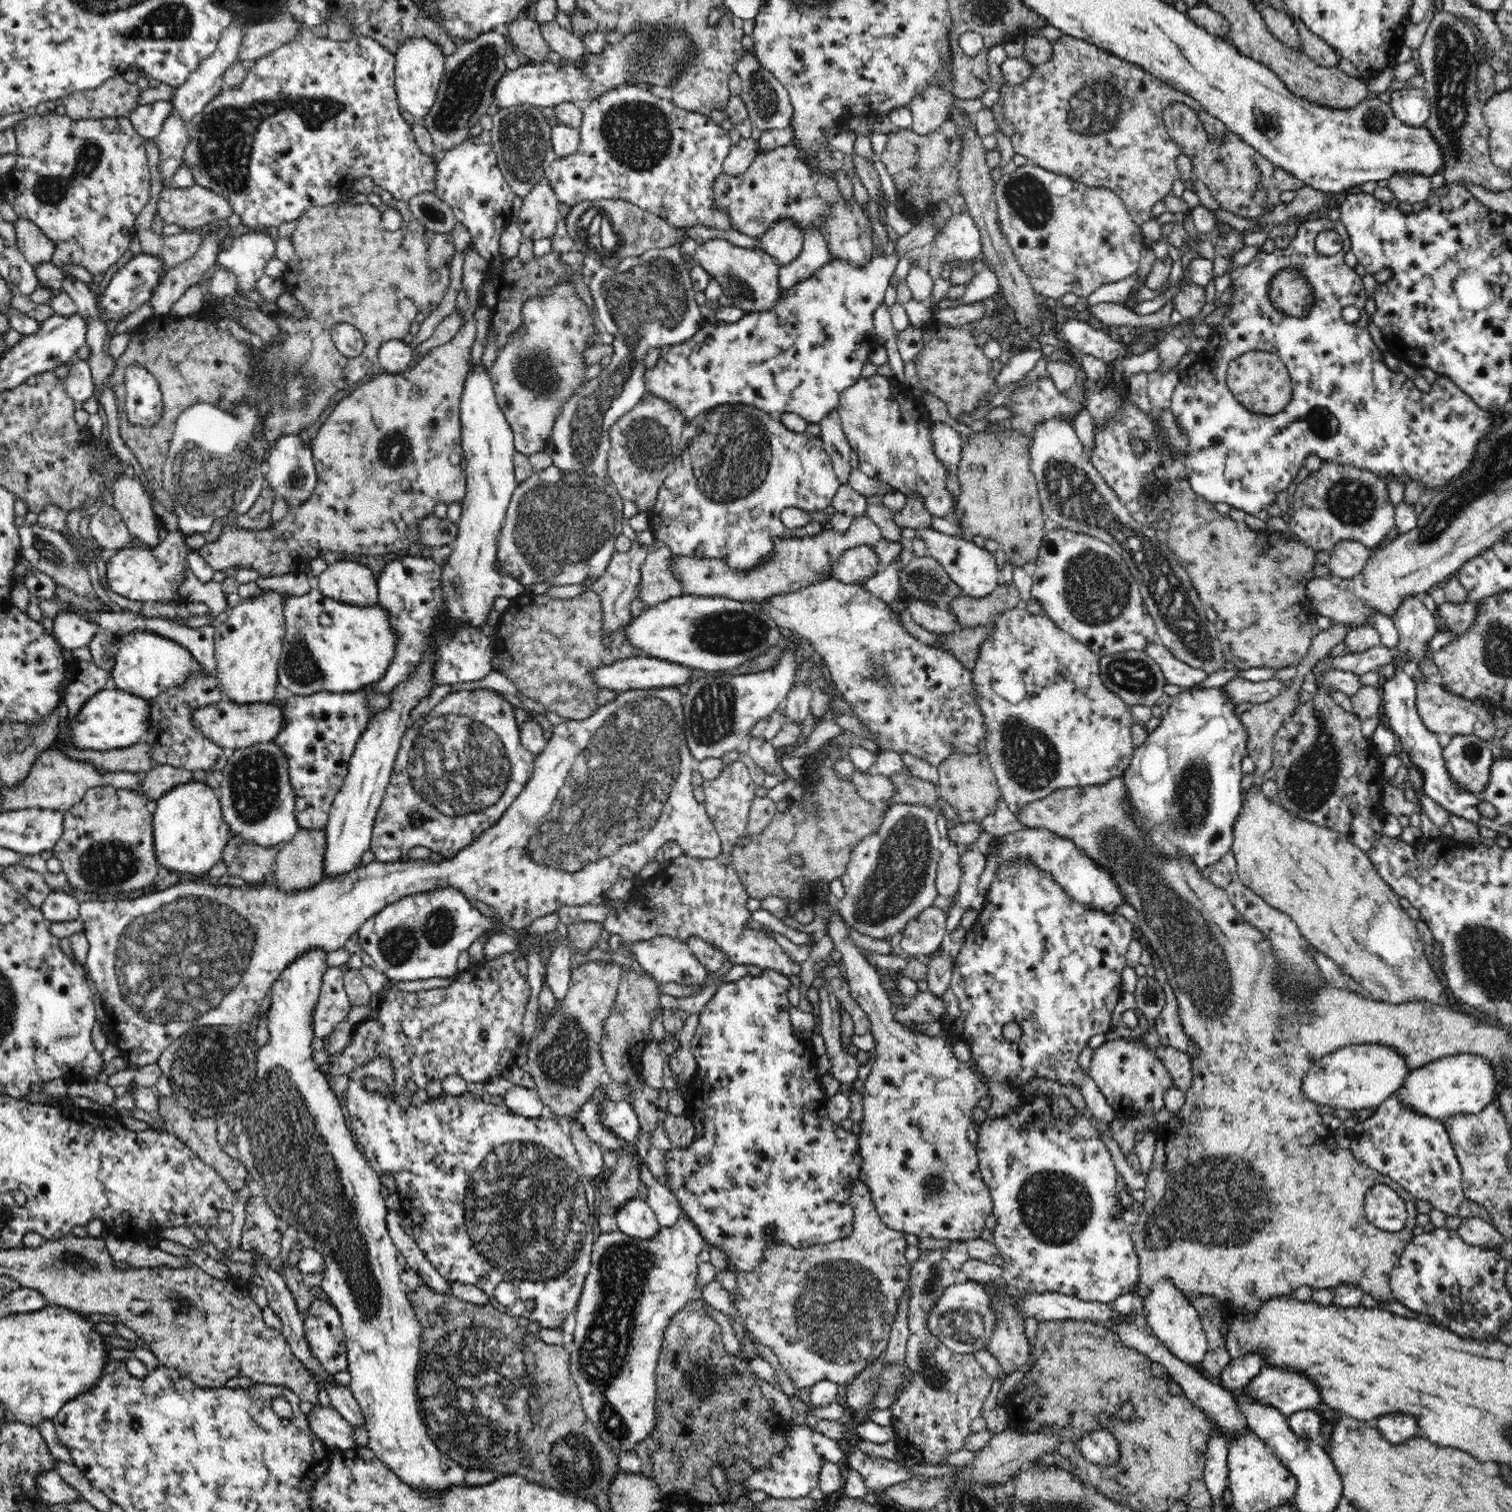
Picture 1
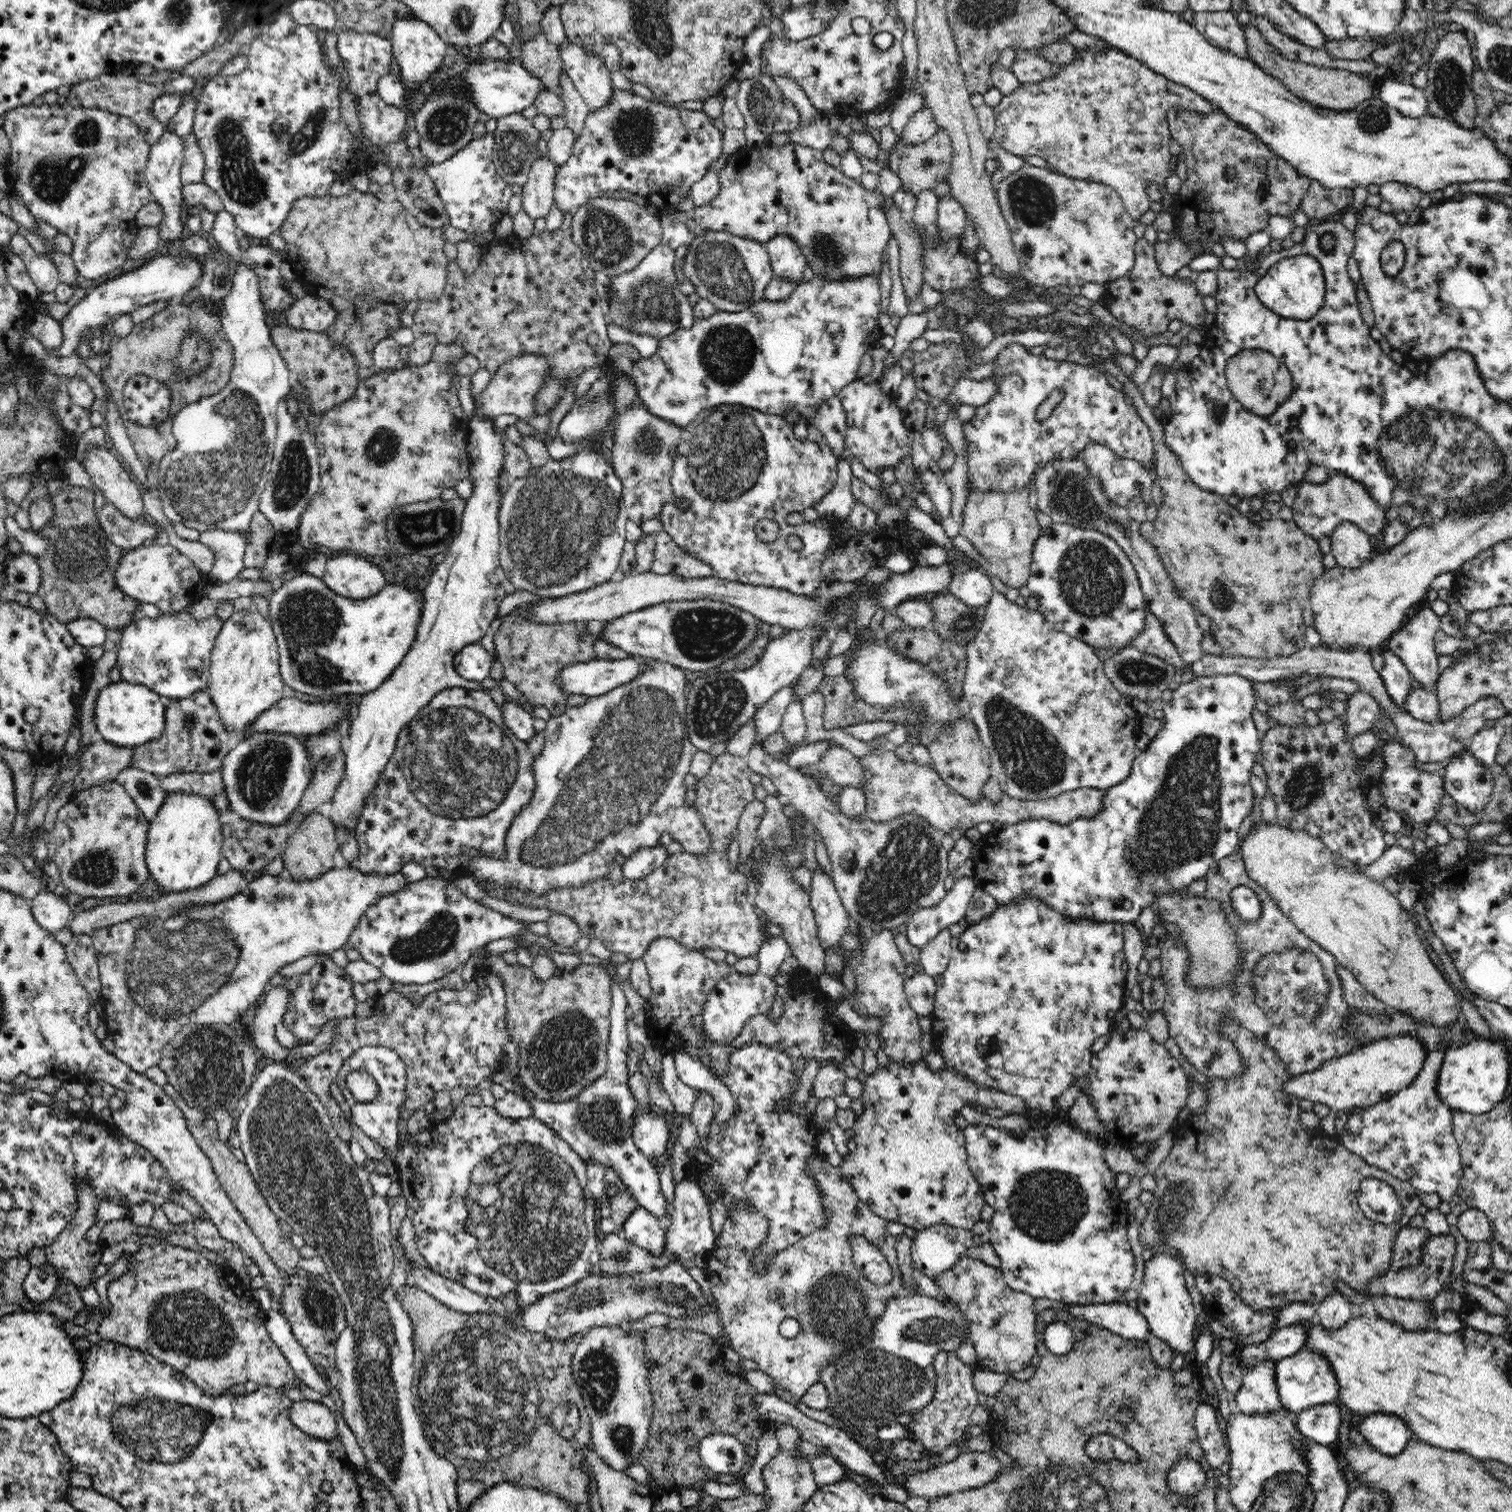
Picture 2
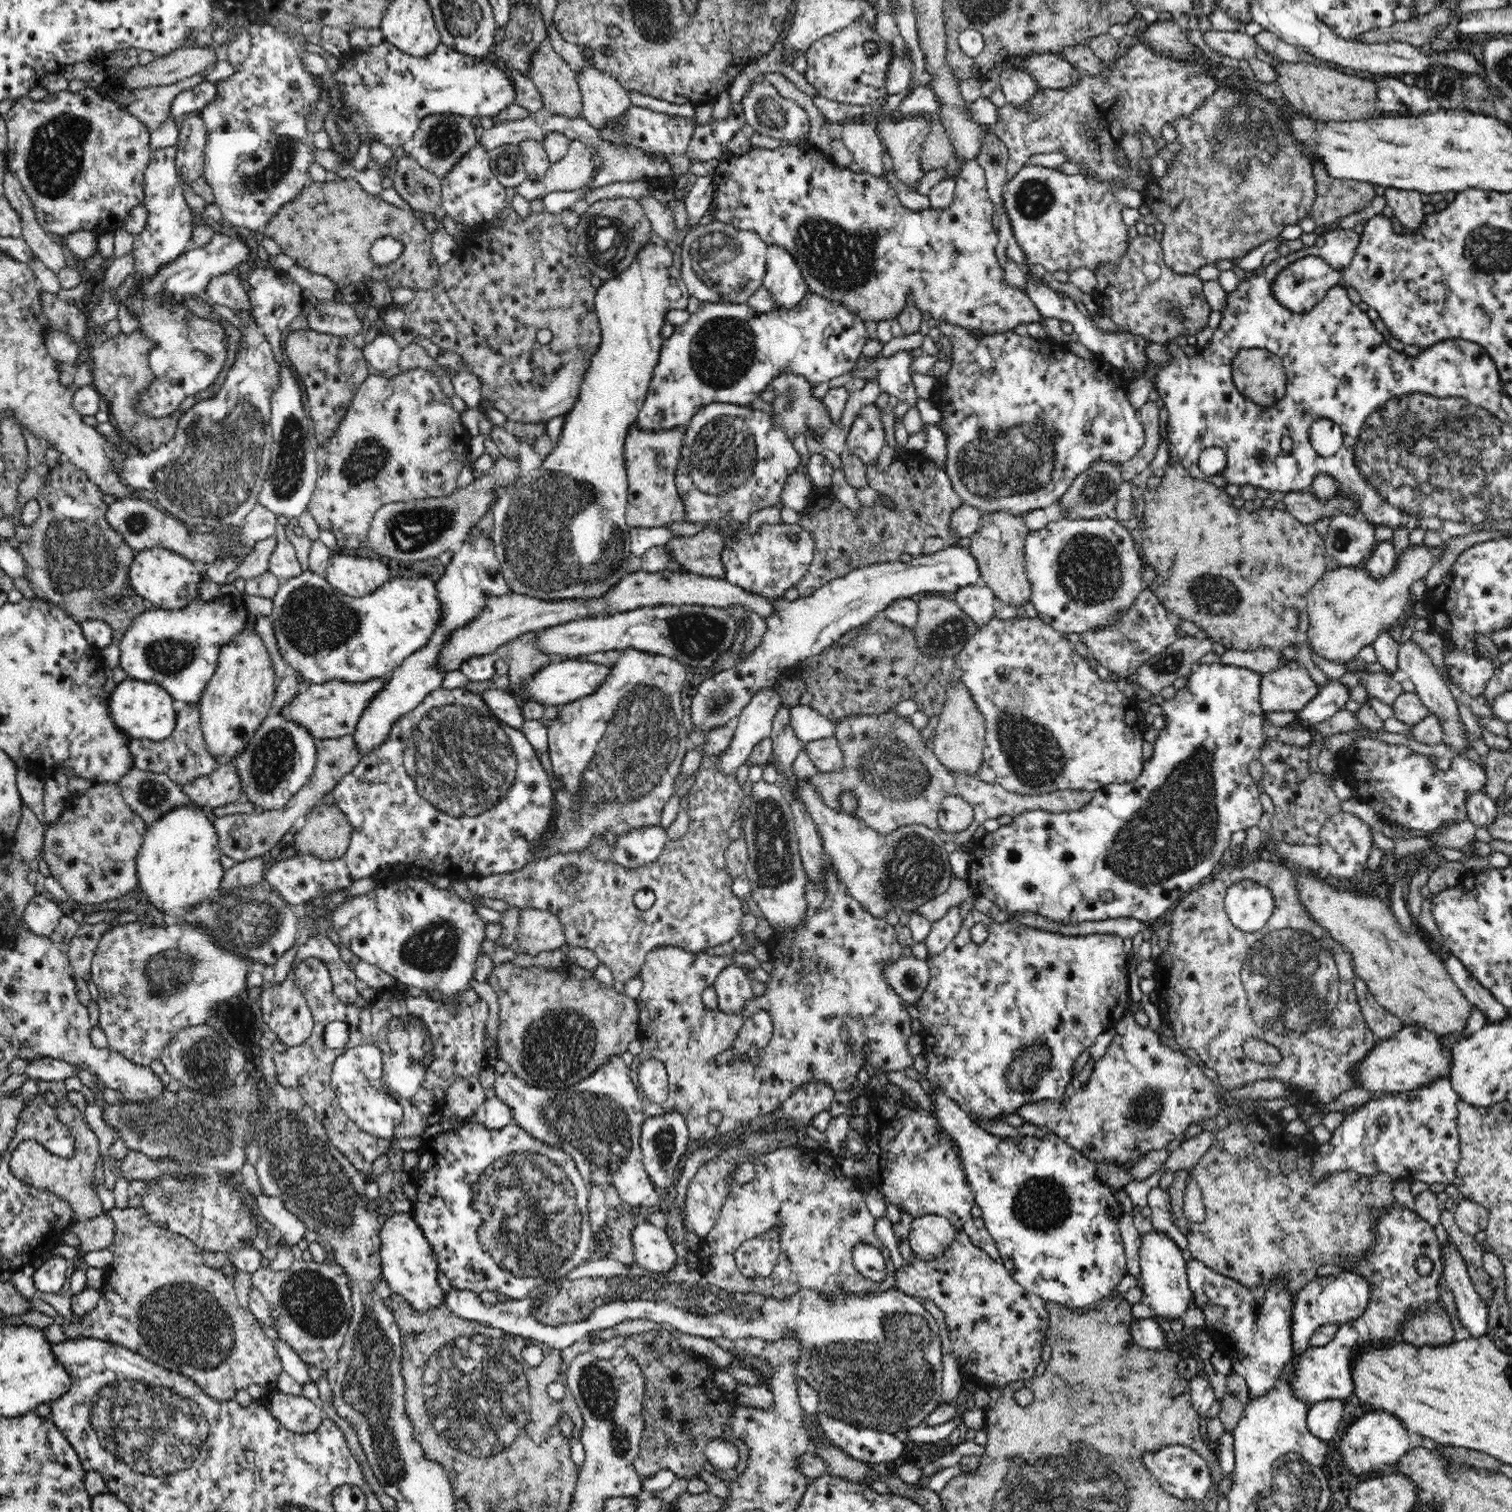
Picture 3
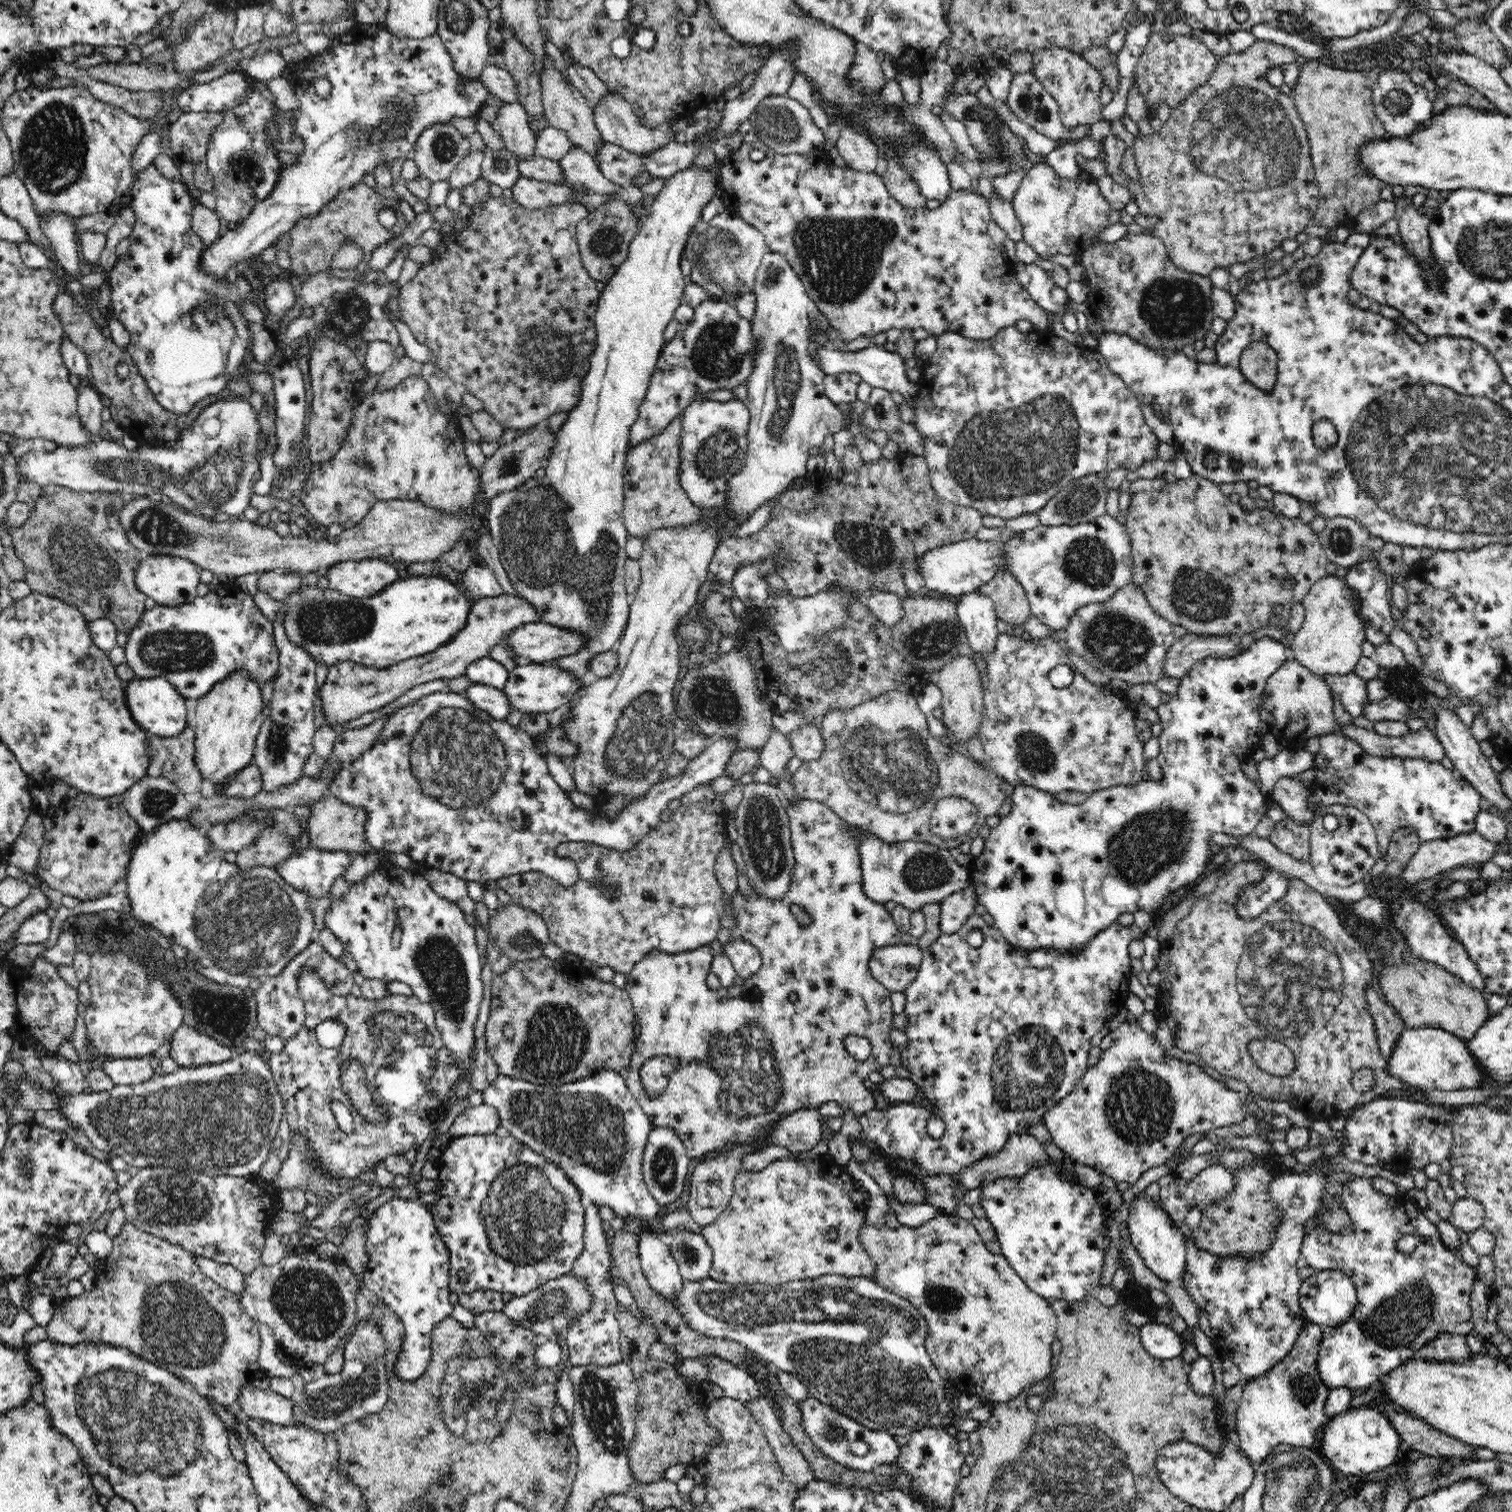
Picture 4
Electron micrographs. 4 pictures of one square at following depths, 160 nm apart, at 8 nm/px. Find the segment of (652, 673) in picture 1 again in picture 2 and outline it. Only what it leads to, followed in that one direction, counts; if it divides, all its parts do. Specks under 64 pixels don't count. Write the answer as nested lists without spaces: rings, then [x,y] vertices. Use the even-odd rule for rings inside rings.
[[[633,656],[618,660],[595,659],[568,665],[558,674],[558,686],[566,694],[597,697],[634,680],[642,672],[642,665],[643,659]]]

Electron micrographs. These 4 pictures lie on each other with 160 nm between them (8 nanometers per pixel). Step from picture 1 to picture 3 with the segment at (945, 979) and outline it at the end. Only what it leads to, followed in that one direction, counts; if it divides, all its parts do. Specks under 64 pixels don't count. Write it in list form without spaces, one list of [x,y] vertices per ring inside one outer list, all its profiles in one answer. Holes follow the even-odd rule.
[[[957,905],[949,908],[940,920],[932,923],[929,935],[923,940],[927,948],[927,957],[936,956],[956,938],[962,921],[960,907]]]

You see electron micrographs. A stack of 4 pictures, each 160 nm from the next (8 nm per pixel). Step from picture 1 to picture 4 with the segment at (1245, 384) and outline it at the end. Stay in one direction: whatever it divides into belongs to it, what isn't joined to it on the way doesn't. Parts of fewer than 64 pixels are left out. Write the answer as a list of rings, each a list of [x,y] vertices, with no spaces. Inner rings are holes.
[[[1261,340],[1250,342],[1241,352],[1239,360],[1242,374],[1251,386],[1273,389],[1278,374],[1277,352]]]

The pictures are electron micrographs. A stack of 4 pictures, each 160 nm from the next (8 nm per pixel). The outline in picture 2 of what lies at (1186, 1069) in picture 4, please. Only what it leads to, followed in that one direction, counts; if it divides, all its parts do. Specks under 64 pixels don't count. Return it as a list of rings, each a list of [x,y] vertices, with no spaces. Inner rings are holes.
[[[1143,1028],[1114,1034],[1092,1058],[1088,1083],[1088,1098],[1110,1134],[1108,1138],[1120,1146],[1130,1146],[1128,1150],[1132,1149],[1130,1142],[1145,1147],[1150,1146],[1152,1140],[1156,1142],[1158,1136],[1172,1130],[1172,1122],[1178,1120],[1178,1113],[1187,1106],[1186,1072],[1164,1045]],[[1418,1034],[1380,1038],[1362,1048],[1352,1050],[1340,1058],[1322,1064],[1318,1070],[1292,1076],[1282,1084],[1282,1091],[1289,1095],[1326,1104],[1334,1112],[1354,1106],[1368,1107],[1395,1092],[1404,1090],[1422,1072],[1428,1053]],[[924,1059],[918,1060],[918,1064],[896,1064],[891,1061],[888,1068],[878,1066],[863,1084],[864,1111],[853,1127],[852,1149],[839,1167],[851,1181],[859,1199],[878,1216],[895,1222],[899,1227],[910,1226],[922,1230],[934,1224],[945,1224],[972,1231],[974,1224],[981,1220],[980,1212],[986,1201],[982,1187],[968,1164],[963,1130],[956,1126],[954,1118],[960,1114],[960,1108],[970,1102],[982,1107],[998,1107],[1007,1114],[1022,1114],[1029,1107],[1019,1096],[990,1087],[978,1087],[978,1083],[966,1082],[958,1071],[950,1070],[940,1068],[932,1071]]]

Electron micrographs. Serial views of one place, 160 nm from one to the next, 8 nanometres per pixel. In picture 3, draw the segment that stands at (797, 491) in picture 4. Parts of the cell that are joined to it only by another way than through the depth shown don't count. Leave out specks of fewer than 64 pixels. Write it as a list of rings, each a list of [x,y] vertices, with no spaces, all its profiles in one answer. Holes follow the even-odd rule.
[[[905,450],[903,454],[897,454],[893,463],[888,468],[879,468],[877,460],[874,464],[866,465],[866,484],[874,488],[878,498],[874,504],[866,504],[856,510],[850,510],[847,505],[837,497],[832,497],[832,504],[828,509],[818,509],[813,506],[813,499],[809,500],[804,512],[800,512],[800,520],[796,525],[801,530],[806,530],[813,535],[815,550],[812,562],[810,562],[808,574],[797,585],[800,596],[806,597],[822,588],[828,582],[839,577],[844,577],[851,571],[866,568],[878,563],[893,563],[900,560],[901,554],[911,556],[922,555],[924,544],[929,537],[938,537],[944,546],[956,546],[962,540],[962,536],[950,528],[950,517],[961,507],[962,499],[951,486],[950,477],[943,468],[940,468],[934,460],[924,453],[912,453]],[[705,529],[694,536],[670,538],[665,548],[670,549],[682,569],[708,578],[726,579],[726,570],[721,561],[726,546],[726,538]]]

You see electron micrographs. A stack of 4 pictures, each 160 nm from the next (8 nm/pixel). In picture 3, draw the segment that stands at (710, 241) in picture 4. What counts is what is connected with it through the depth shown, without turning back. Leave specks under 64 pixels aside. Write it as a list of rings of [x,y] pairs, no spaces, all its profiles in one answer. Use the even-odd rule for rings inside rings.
[[[722,221],[696,225],[681,244],[681,272],[689,296],[701,302],[745,302],[762,287],[768,244],[752,231],[738,230]]]

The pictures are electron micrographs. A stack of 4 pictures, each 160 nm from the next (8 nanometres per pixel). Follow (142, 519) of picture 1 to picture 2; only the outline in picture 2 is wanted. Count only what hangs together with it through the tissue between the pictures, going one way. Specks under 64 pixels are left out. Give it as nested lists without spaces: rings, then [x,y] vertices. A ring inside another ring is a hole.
[[[96,447],[88,452],[84,469],[108,502],[125,513],[130,521],[138,521],[139,517],[145,516],[143,493],[139,483],[122,465],[112,451]]]

